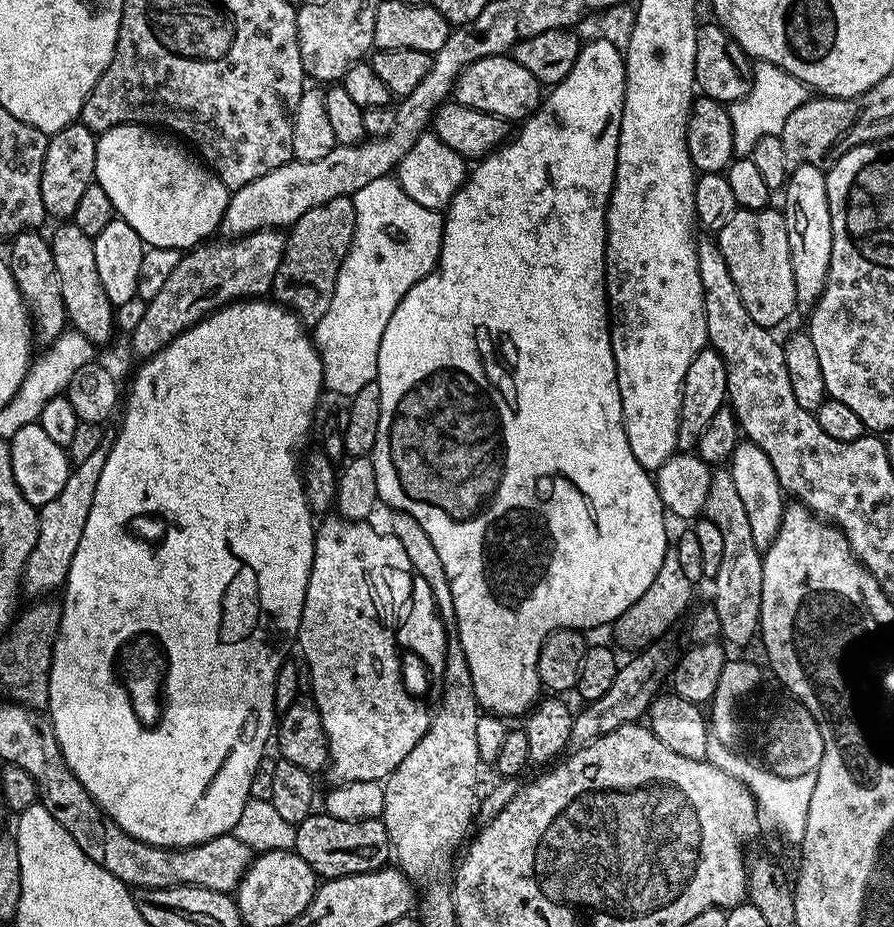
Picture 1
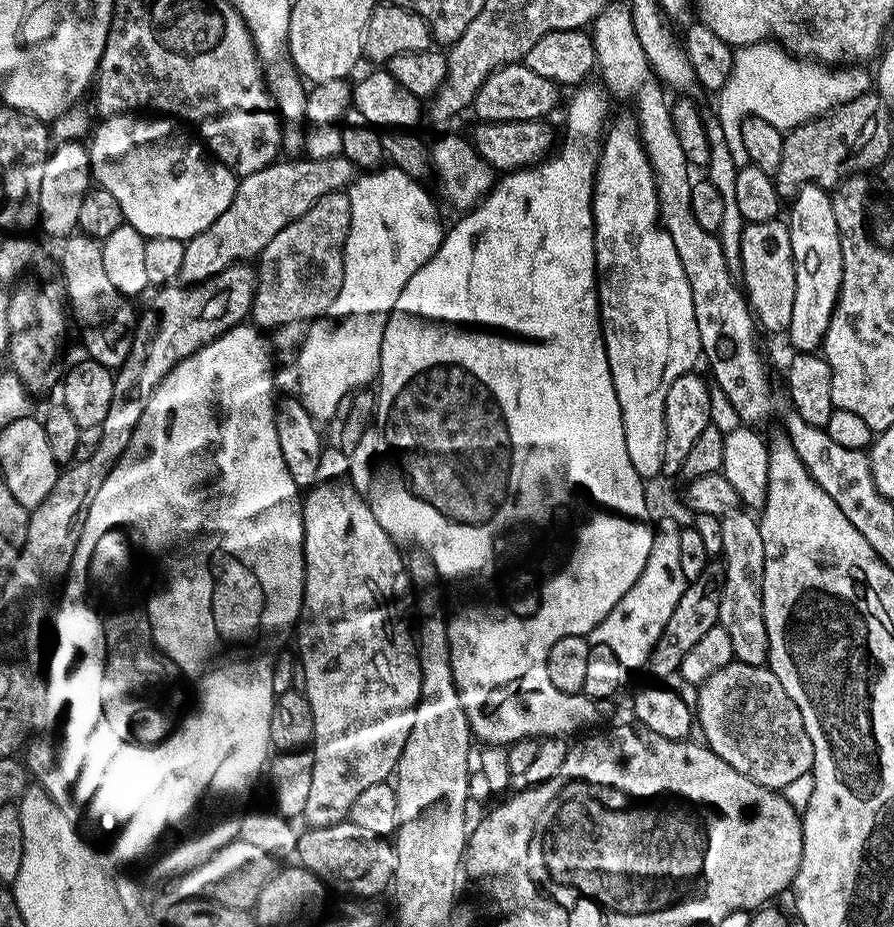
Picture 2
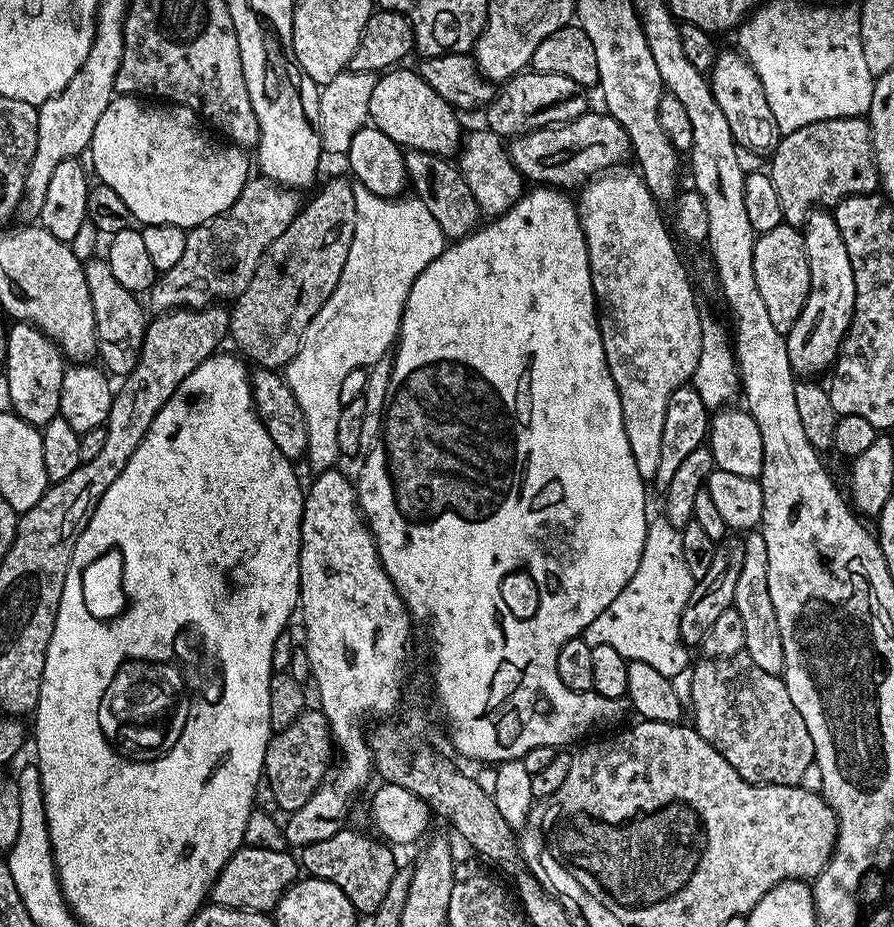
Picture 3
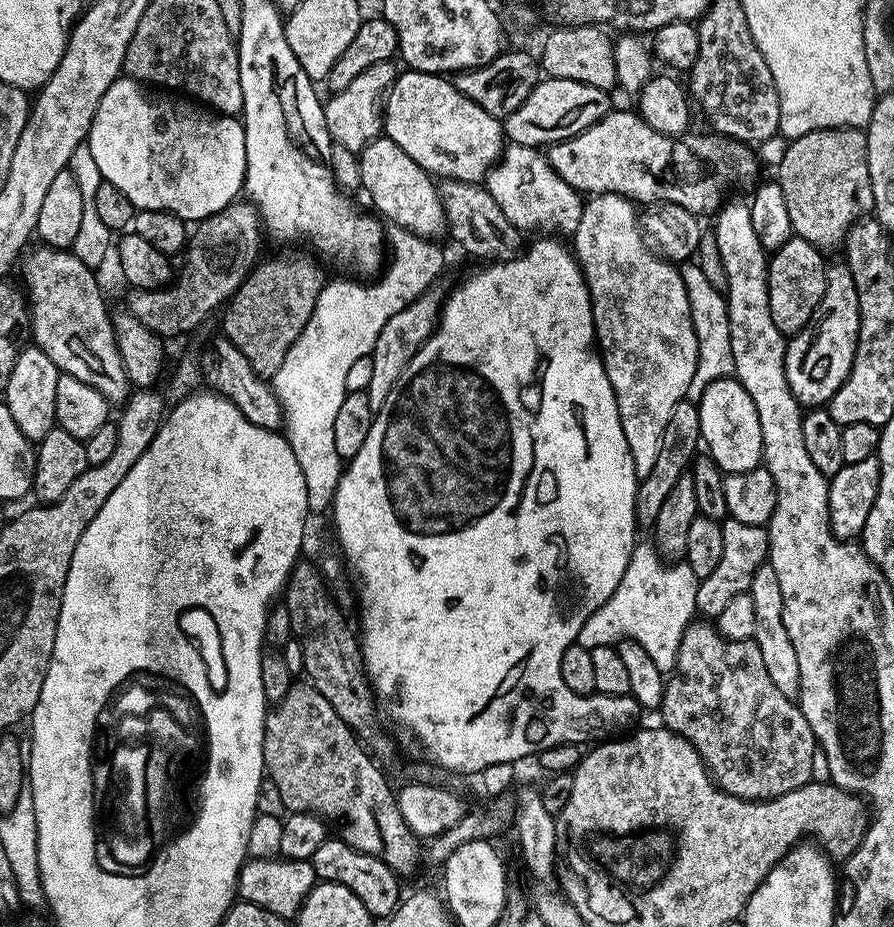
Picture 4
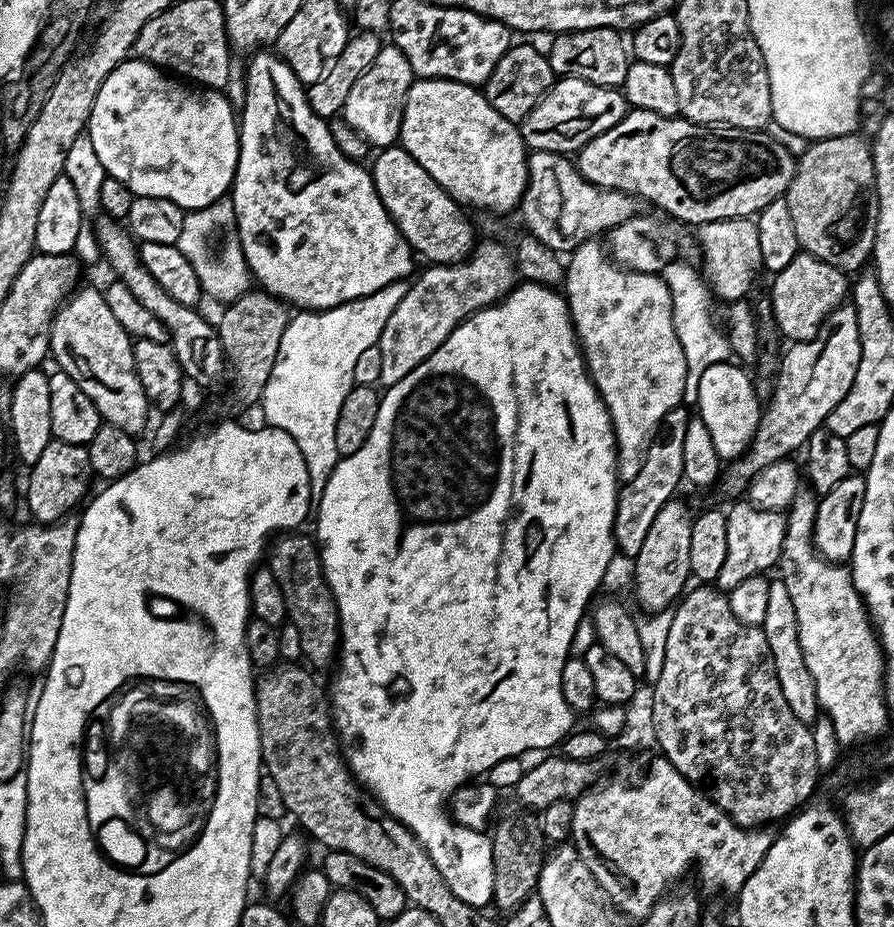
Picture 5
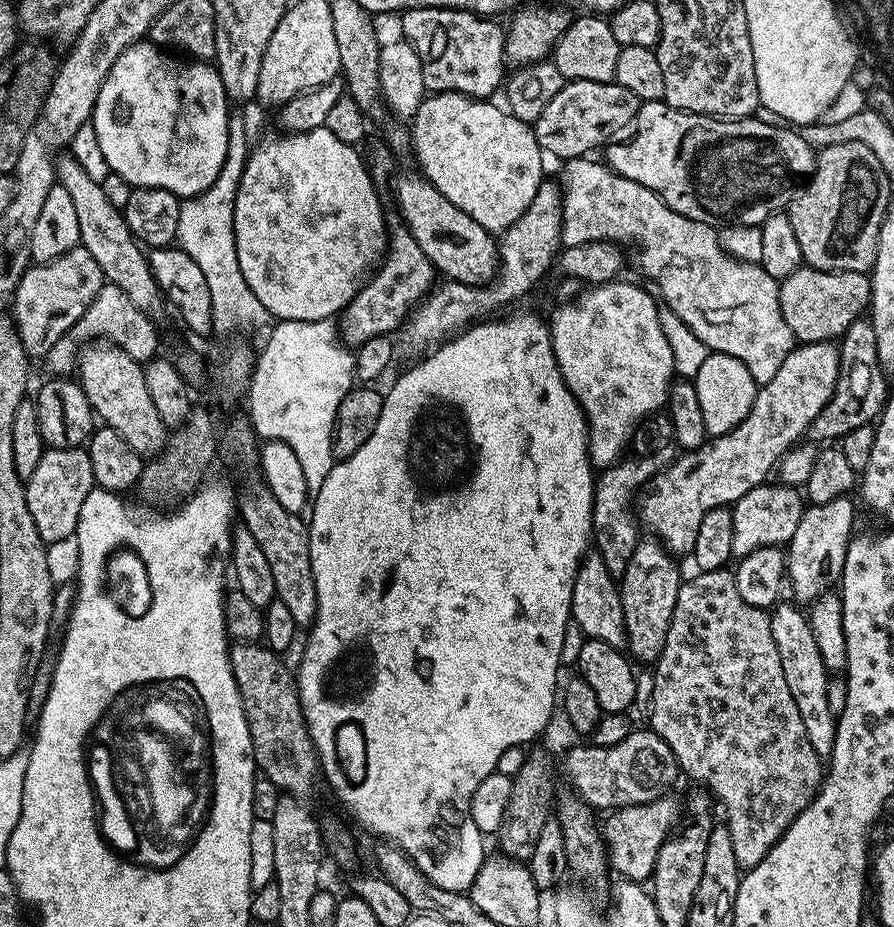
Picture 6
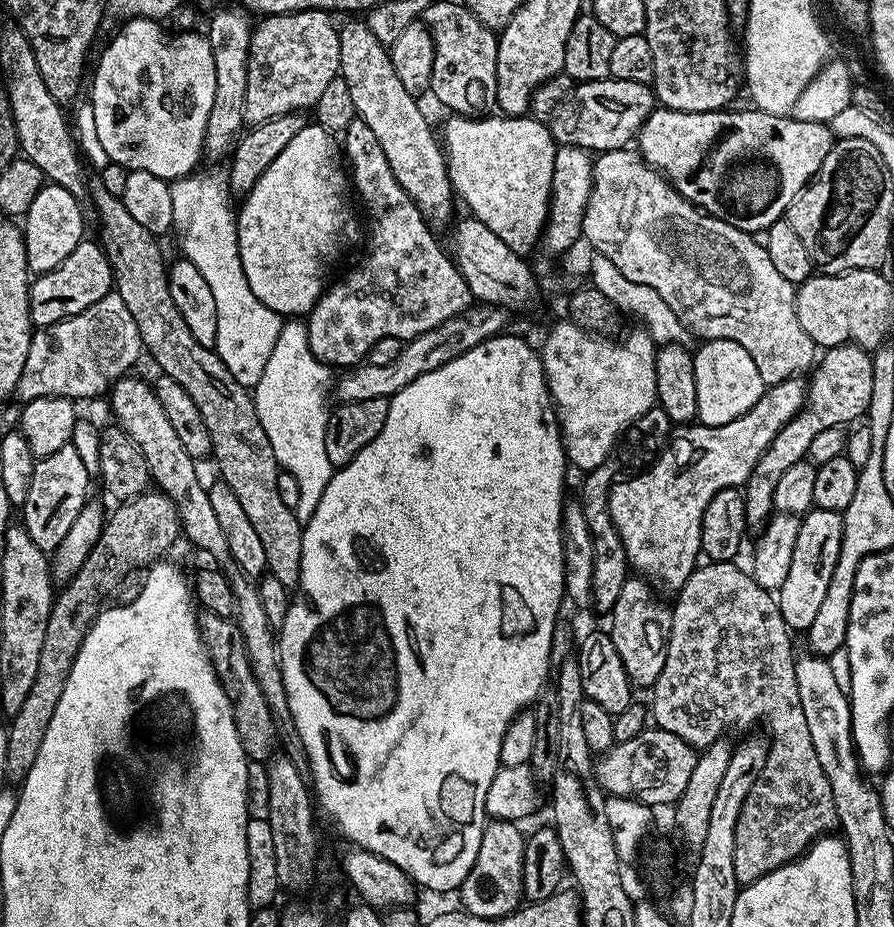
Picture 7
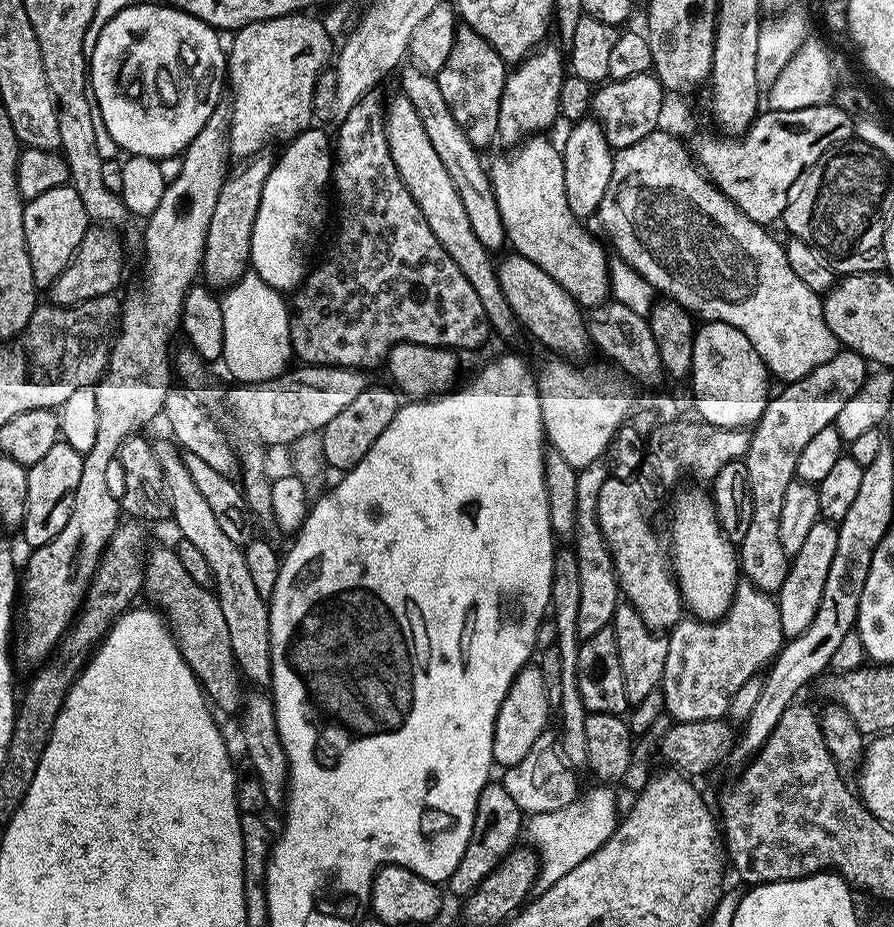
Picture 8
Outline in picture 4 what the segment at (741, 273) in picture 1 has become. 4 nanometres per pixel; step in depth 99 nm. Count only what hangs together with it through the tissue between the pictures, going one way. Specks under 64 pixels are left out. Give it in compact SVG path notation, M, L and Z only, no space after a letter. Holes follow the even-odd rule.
M793 234L784 245L775 249L768 258L768 293L770 294L770 318L774 318L774 326L785 336L791 338L803 328L808 327L816 316L818 302L822 302L822 294L826 291L826 260L823 260L821 249L815 248L801 236Z

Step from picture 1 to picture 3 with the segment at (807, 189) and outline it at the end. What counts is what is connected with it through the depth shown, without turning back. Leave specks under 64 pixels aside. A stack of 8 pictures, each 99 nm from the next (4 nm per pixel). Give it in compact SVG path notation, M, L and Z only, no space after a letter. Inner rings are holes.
M813 210L808 213L803 225L802 235L804 237L804 249L806 250L806 258L810 266L810 290L812 293L806 298L806 306L802 306L802 314L798 314L798 318L794 322L792 329L787 332L786 339L788 342L788 353L790 354L790 366L797 377L800 378L816 378L819 372L827 373L829 369L835 365L836 357L840 354L840 348L844 344L844 335L848 332L848 327L852 321L852 311L854 310L854 270L850 266L850 254L846 254L846 242L842 242L842 230L838 230L838 222L835 215L828 210Z

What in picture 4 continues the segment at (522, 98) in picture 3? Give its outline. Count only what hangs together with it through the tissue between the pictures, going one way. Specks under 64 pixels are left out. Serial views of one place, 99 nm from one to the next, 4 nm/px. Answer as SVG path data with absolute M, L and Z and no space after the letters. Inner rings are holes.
M541 79L534 90L530 90L530 96L512 114L503 117L504 135L511 143L543 149L574 138L582 134L582 130L594 126L594 122L609 112L608 99L609 93L598 86L586 86L586 82Z

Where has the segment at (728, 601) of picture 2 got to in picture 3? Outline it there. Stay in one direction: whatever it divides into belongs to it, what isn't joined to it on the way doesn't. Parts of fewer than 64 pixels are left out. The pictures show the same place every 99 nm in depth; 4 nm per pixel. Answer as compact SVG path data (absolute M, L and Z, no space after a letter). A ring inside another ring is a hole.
M758 530L743 537L742 571L738 583L734 586L734 602L738 618L742 618L743 633L746 634L744 651L747 652L754 666L766 670L766 674L780 676L784 670L782 654L782 634L778 634L778 618L774 614L774 602L770 602L770 581L766 578L768 557L766 555L766 538Z

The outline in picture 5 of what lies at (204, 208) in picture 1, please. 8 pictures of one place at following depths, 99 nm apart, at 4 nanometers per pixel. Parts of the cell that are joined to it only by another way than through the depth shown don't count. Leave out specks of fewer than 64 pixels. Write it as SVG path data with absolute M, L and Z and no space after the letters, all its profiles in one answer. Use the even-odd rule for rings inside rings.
M129 58L123 60L114 70L110 70L110 74L106 74L106 82L102 82L102 86L94 98L94 106L88 119L86 133L90 141L94 142L98 162L105 168L107 175L125 183L134 197L166 198L185 210L205 208L213 204L214 201L225 199L229 195L232 179L236 177L236 167L238 166L238 154L240 153L238 112L237 109L232 109L231 102L224 95L225 93L220 90L213 90L203 86L189 86L183 79L165 72L162 68L155 68L150 62L139 58Z

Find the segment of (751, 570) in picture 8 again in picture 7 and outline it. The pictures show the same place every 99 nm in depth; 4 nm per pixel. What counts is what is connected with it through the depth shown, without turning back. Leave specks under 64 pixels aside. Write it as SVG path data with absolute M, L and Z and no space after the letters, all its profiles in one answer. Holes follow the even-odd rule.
M839 344L827 349L811 369L811 376L812 381L809 379L806 384L802 410L794 419L786 422L786 426L782 426L774 442L770 442L762 458L758 458L758 466L754 466L747 484L743 485L746 522L749 529L763 529L772 519L776 507L774 490L778 486L778 478L782 478L782 474L786 474L790 466L807 457L810 442L814 442L814 438L818 438L822 430L851 425L856 422L851 420L856 420L859 416L861 419L868 411L870 390L874 383L869 349L860 348L857 344Z

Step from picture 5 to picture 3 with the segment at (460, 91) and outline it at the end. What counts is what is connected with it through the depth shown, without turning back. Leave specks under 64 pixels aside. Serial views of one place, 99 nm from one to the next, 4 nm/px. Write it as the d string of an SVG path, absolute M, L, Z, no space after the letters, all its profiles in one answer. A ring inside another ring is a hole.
M397 66L385 71L374 86L374 94L370 94L371 127L382 130L386 138L390 138L401 148L414 151L428 151L432 155L452 158L462 147L462 131L457 109L436 94L420 77L419 71L412 72L408 66Z

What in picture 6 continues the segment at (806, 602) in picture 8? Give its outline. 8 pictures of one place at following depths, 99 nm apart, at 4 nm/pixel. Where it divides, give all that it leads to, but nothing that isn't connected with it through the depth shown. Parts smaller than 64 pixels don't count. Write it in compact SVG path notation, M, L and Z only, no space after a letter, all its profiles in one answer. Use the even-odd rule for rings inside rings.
M839 496L834 498L834 502L822 502L805 507L798 522L798 530L794 530L794 538L786 545L786 580L790 585L790 592L792 588L793 594L797 596L797 601L811 602L839 585L840 575L844 573L848 541L854 532L852 523L856 520L856 508L850 501L848 496Z

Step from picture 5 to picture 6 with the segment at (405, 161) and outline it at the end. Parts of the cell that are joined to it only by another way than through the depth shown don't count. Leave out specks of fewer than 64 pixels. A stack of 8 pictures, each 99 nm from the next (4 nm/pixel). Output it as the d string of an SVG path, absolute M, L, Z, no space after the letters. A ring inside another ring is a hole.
M408 172L396 184L396 204L400 207L403 223L435 266L437 273L460 284L486 284L498 272L498 240L470 214L458 210L423 174Z

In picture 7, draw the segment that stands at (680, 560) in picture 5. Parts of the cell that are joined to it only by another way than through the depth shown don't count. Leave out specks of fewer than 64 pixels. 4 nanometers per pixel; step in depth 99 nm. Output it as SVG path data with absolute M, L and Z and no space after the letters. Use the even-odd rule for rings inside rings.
M629 578L618 594L618 602L614 602L610 613L612 628L610 635L614 642L614 650L618 650L618 658L622 658L622 666L626 668L628 681L637 689L651 689L658 682L658 674L662 674L662 666L666 666L666 650L672 629L671 607L656 600L653 585L644 578Z

